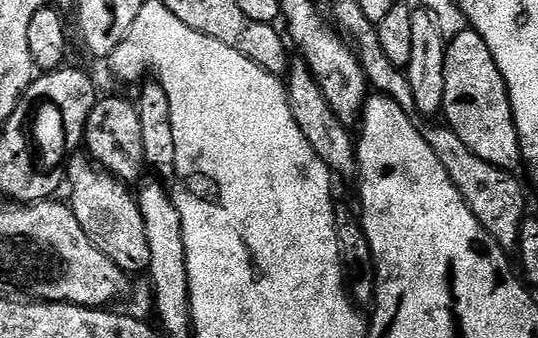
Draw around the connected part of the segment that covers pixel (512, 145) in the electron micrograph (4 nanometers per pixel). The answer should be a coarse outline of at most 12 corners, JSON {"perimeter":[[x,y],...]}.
{"perimeter":[[473,29],[448,42],[442,114],[481,161],[520,166],[507,86]]}

